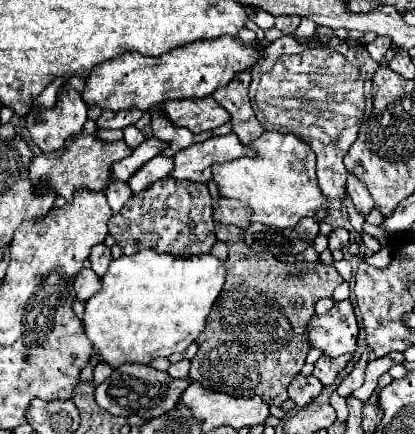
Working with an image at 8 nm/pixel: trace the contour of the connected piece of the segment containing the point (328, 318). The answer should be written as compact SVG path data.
M338 301L324 315L314 315L306 329L308 345L320 349L326 357L340 357L356 351L358 323L350 301Z

